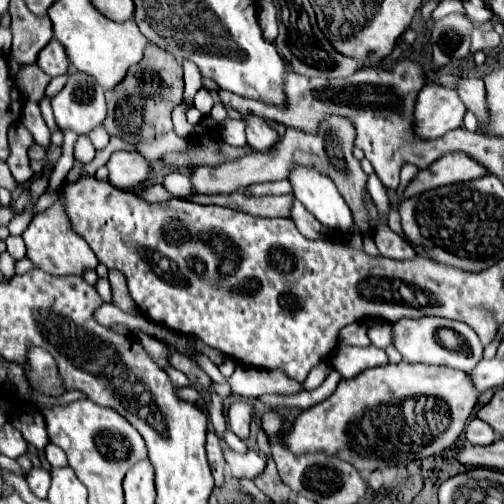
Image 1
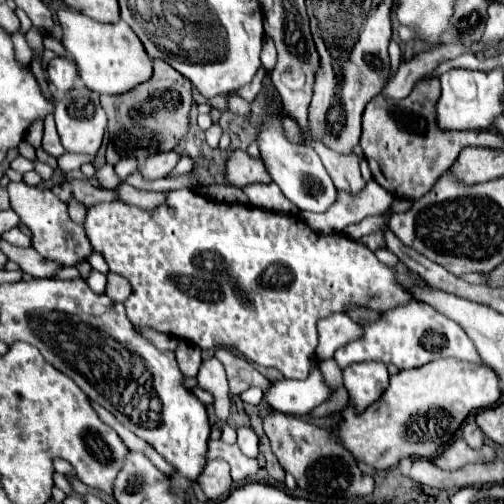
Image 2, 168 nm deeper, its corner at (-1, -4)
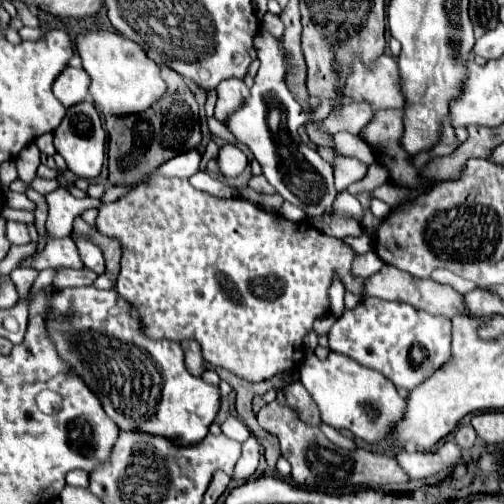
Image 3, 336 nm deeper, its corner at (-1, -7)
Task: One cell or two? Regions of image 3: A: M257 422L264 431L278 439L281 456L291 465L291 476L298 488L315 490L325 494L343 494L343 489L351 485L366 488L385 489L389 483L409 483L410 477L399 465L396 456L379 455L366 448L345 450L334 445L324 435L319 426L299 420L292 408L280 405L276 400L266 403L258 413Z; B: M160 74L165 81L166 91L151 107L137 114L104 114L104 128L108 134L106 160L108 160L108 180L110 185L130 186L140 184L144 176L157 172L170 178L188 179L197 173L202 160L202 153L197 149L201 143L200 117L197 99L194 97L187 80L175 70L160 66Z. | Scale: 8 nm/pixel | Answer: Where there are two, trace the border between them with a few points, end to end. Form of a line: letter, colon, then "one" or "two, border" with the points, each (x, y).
A: one
B: two, border (196, 148), (190, 148), (175, 154), (163, 162), (156, 171)

